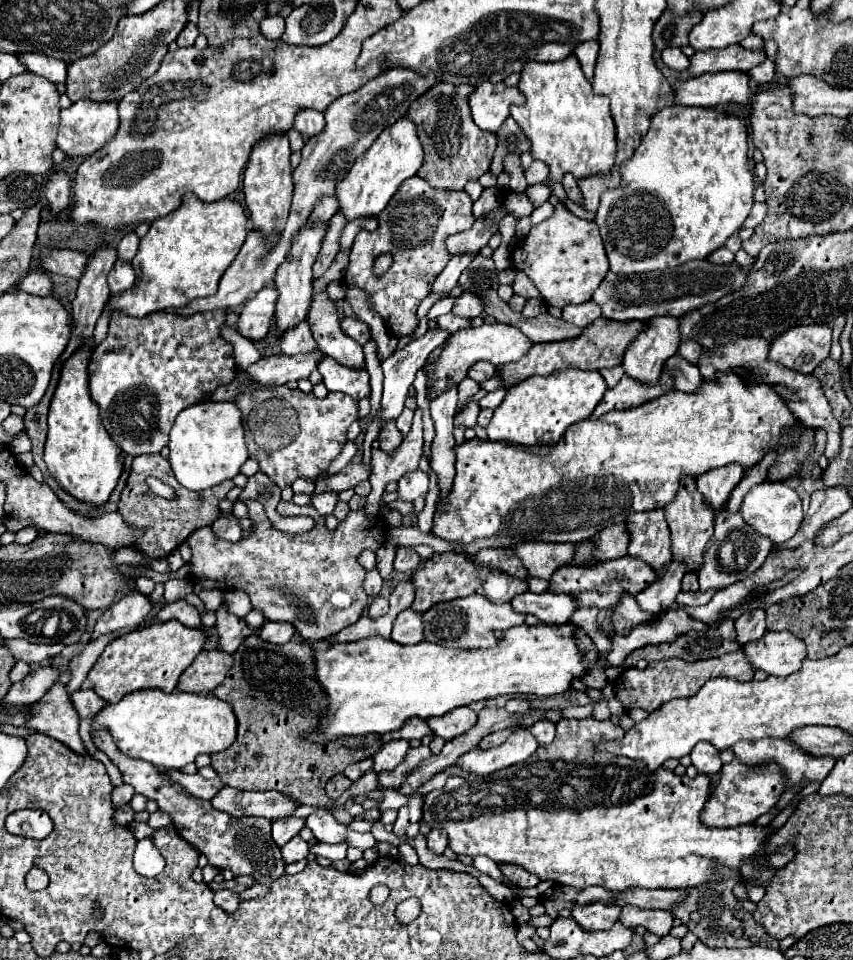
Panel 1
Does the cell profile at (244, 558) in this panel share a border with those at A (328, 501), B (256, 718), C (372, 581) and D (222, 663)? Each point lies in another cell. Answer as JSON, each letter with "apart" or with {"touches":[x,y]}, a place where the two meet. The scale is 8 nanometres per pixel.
{"A":{"touches":[317,511]},"B":{"touches":[303,638]},"C":{"touches":[363,588]},"D":"apart"}

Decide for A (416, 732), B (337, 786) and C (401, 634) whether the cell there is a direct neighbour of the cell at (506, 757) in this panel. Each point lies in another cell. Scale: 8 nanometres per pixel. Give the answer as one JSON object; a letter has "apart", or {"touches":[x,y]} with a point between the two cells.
{"A":"apart","B":"apart","C":"apart"}

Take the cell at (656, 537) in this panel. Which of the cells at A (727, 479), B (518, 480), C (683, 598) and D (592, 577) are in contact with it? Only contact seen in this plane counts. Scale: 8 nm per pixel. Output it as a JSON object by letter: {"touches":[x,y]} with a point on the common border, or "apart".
{"A":"apart","B":{"touches":[642,511]},"C":"apart","D":{"touches":[642,560]}}

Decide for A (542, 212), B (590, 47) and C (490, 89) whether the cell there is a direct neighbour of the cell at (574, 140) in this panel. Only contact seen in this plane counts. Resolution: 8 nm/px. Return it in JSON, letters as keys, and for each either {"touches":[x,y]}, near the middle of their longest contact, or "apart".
{"A":"apart","B":{"touches":[581,68]},"C":{"touches":[518,105]}}

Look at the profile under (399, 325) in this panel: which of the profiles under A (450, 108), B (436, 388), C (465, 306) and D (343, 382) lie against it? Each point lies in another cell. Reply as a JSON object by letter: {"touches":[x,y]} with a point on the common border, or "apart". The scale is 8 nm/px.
{"A":{"touches":[437,188]},"B":"apart","C":"apart","D":"apart"}

